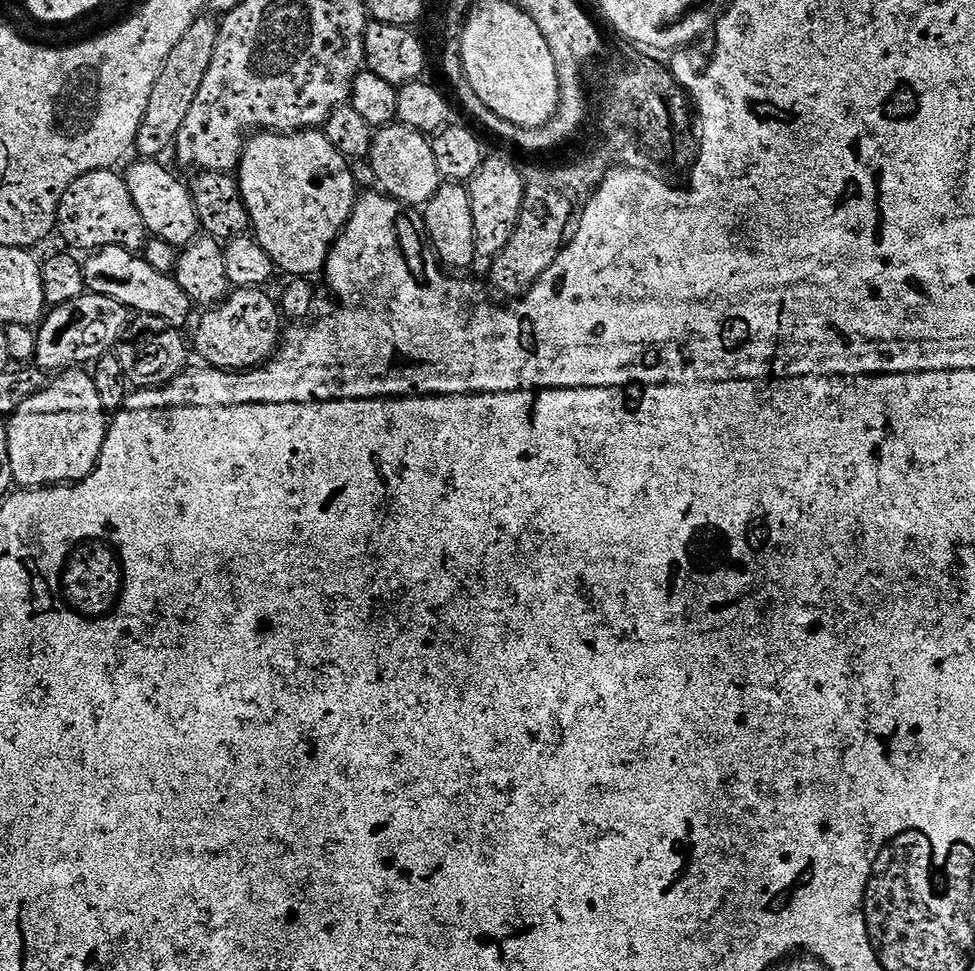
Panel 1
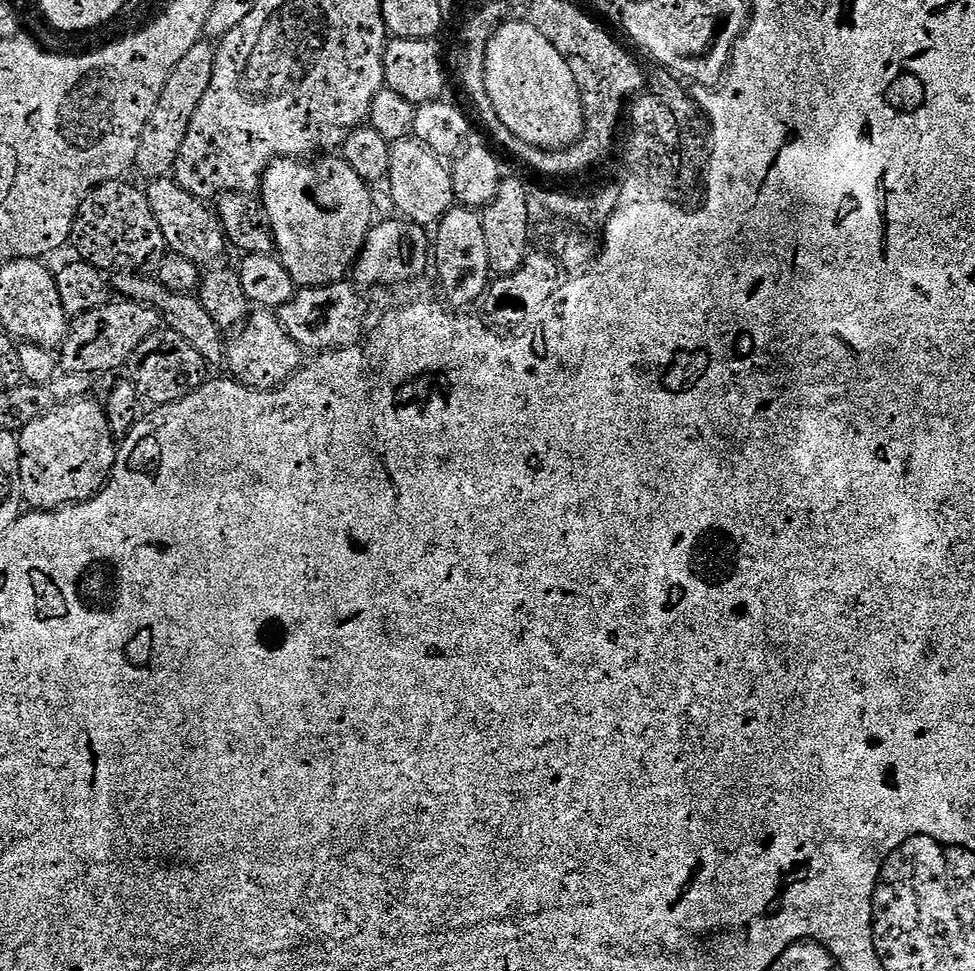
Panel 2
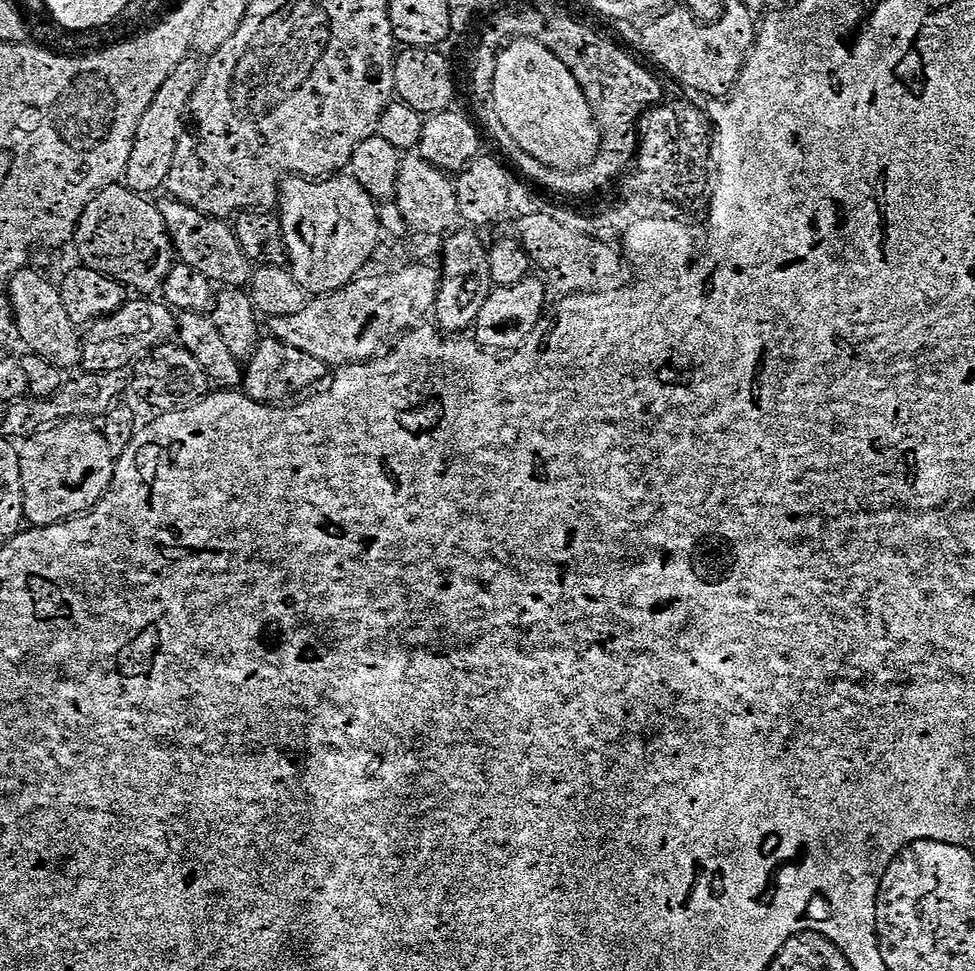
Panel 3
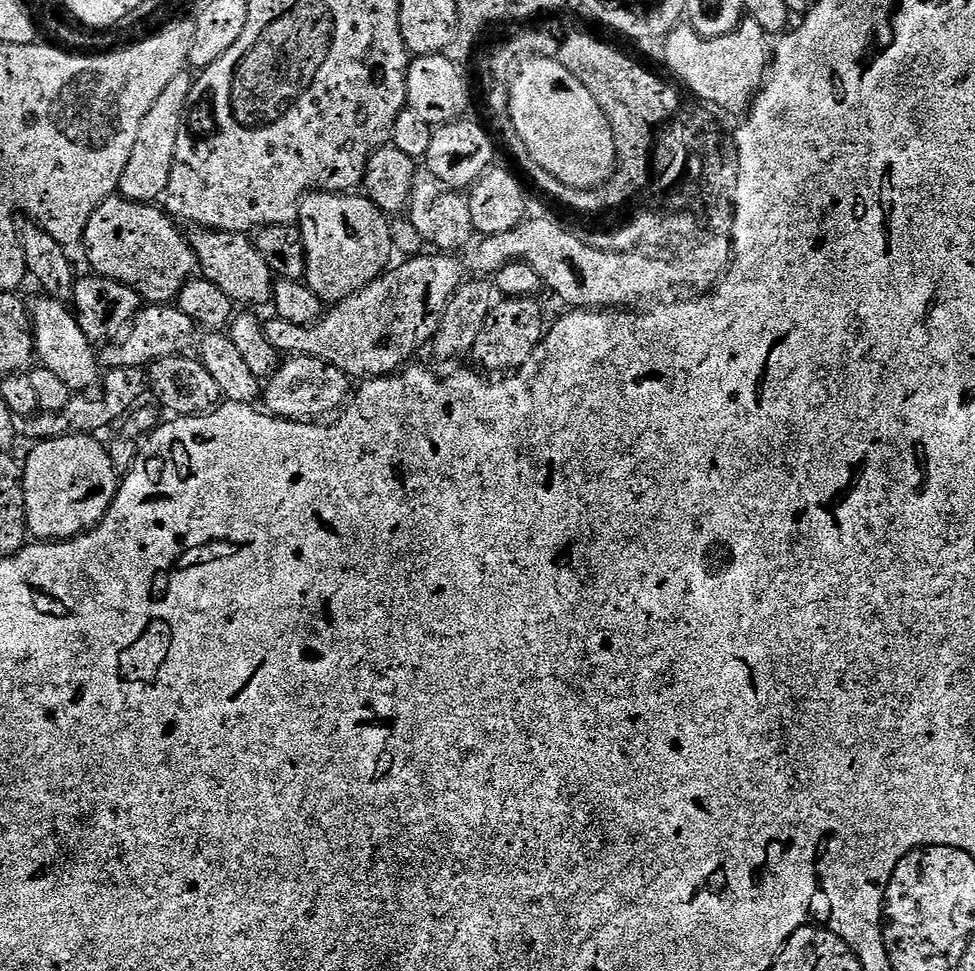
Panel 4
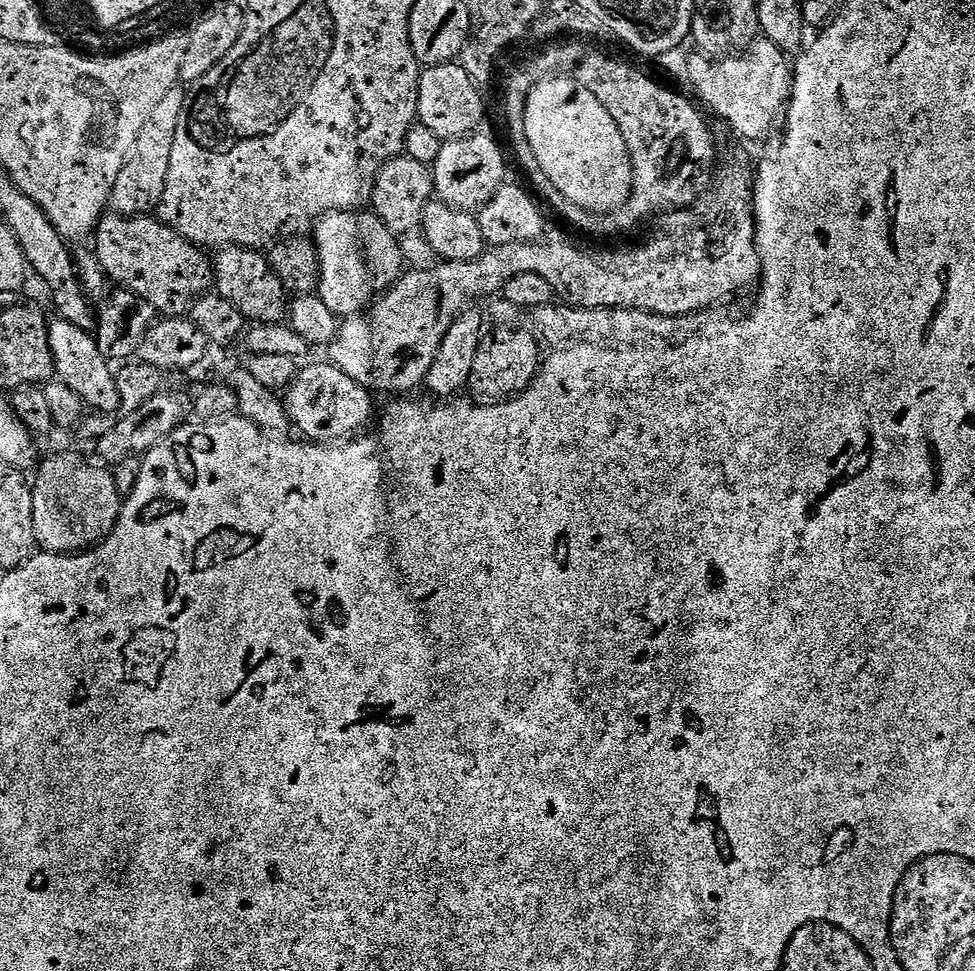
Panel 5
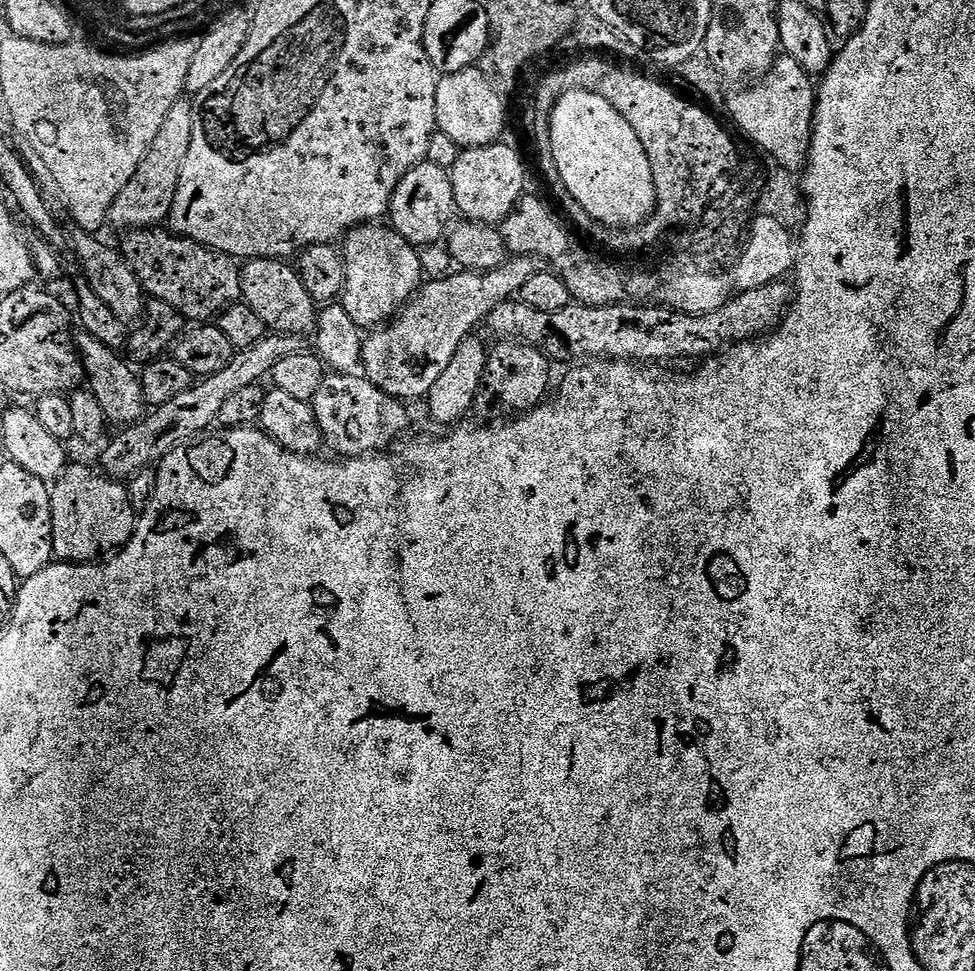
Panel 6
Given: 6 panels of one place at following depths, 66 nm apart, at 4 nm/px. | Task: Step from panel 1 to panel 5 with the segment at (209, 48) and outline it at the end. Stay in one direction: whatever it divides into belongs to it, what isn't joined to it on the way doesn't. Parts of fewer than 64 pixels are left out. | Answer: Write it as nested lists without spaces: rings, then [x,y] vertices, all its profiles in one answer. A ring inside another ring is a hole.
[[[180,86],[166,90],[158,106],[154,106],[150,118],[146,118],[146,126],[142,126],[142,134],[138,134],[138,142],[134,142],[128,155],[128,164],[122,166],[122,174],[118,174],[118,182],[114,182],[110,201],[113,213],[146,216],[159,209],[160,199],[166,190],[166,174],[170,174],[170,153],[174,151],[174,134],[178,134],[185,95],[185,89]]]

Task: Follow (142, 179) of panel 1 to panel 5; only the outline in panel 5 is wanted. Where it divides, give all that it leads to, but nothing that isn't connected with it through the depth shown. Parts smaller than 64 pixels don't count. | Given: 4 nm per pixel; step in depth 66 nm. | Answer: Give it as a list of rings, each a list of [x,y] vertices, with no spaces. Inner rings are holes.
[[[224,246],[219,249],[220,252],[214,256],[214,288],[217,293],[227,302],[232,302],[234,306],[244,315],[245,321],[255,322],[256,324],[278,324],[281,323],[289,315],[290,292],[289,289],[278,278],[278,274],[274,274],[274,270],[270,266],[267,255],[263,251],[254,248],[238,248],[235,246]]]

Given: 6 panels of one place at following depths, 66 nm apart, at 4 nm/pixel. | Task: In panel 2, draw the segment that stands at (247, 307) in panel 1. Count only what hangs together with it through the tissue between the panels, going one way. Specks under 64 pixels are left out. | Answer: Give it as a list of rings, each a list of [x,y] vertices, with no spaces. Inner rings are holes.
[[[256,310],[244,320],[233,340],[226,344],[226,364],[232,367],[231,375],[239,378],[249,388],[271,390],[285,384],[302,367],[302,349],[286,334],[280,317],[272,310]]]

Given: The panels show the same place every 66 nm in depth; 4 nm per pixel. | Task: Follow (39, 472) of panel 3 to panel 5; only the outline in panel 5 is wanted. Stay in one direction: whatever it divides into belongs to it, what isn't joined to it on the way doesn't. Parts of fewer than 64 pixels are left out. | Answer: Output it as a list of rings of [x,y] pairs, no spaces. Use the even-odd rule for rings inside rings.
[[[65,451],[63,454],[53,454],[48,461],[39,465],[38,471],[34,476],[34,487],[32,490],[32,501],[34,502],[34,526],[36,527],[36,542],[41,549],[49,552],[62,552],[65,554],[75,554],[81,550],[87,550],[100,543],[104,537],[109,536],[112,532],[112,528],[116,525],[117,520],[120,518],[120,505],[122,503],[122,495],[118,490],[118,486],[115,485],[115,478],[113,473],[109,471],[107,467],[99,466],[95,468],[92,464],[87,464],[80,456],[75,456],[75,451]]]

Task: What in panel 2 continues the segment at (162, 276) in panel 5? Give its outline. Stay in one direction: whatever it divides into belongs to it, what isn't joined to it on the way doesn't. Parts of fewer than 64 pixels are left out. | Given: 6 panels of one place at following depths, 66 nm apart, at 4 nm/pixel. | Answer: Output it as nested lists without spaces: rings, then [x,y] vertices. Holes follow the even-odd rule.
[[[124,178],[107,181],[84,197],[72,224],[72,240],[85,261],[120,260],[125,256],[136,264],[144,264],[147,260],[155,261],[165,251],[162,226],[148,204],[147,195],[126,181]]]

